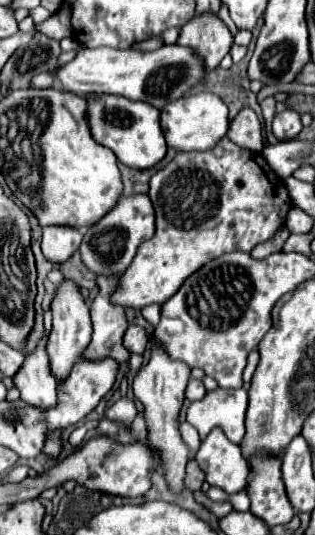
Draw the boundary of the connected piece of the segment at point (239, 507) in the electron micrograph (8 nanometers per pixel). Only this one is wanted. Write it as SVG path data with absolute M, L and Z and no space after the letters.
M245 491L237 493L237 495L223 495L223 501L231 501L235 511L249 511L249 497L245 495Z

